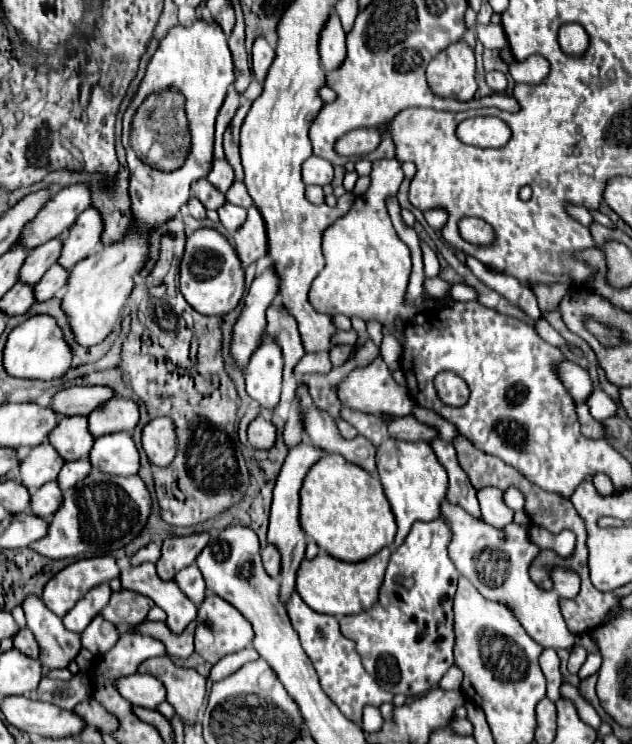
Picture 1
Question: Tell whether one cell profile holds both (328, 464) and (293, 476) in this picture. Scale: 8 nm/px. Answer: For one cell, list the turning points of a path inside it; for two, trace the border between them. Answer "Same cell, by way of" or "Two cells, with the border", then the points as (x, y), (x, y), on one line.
Two cells, with the border (307, 539), (306, 533), (303, 531), (299, 521), (300, 490), (309, 469), (322, 457), (323, 453)

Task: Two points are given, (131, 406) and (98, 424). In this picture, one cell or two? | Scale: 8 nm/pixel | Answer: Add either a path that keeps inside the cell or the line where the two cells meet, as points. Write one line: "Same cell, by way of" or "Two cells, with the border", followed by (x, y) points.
Same cell, by way of (105, 423)

